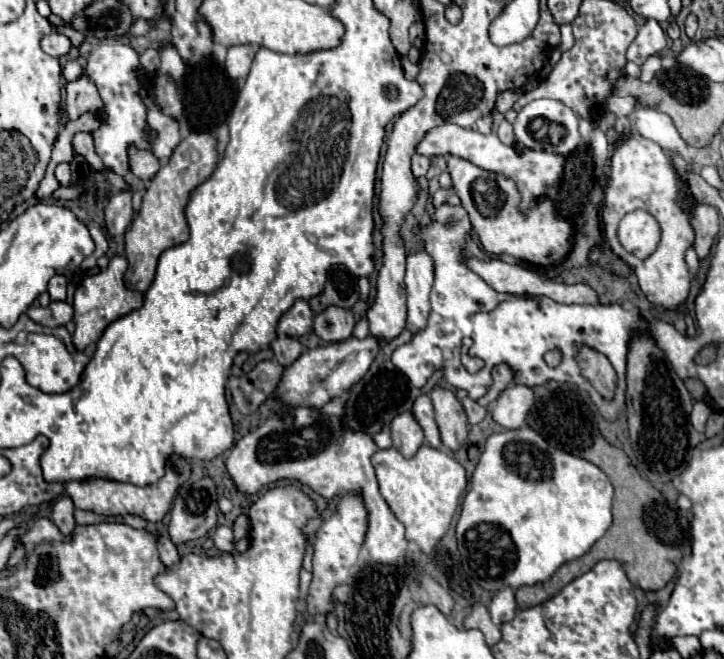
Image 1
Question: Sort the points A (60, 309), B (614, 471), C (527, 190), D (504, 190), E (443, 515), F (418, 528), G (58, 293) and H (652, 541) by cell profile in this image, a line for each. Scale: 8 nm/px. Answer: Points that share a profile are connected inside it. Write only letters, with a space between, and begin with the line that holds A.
A
B H
C
D
E F
G

